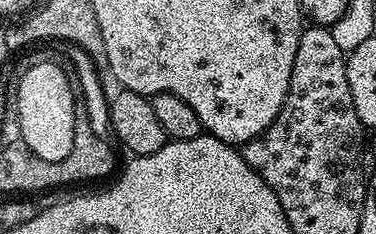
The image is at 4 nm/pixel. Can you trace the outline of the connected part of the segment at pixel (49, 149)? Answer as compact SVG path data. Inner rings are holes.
M53 62L39 63L26 73L20 74L16 82L19 101L19 127L21 135L27 135L35 145L33 152L39 159L62 161L71 155L71 147L75 143L75 99L71 95L71 83L67 83L67 75L61 66Z

